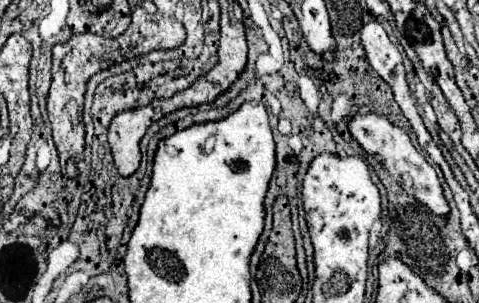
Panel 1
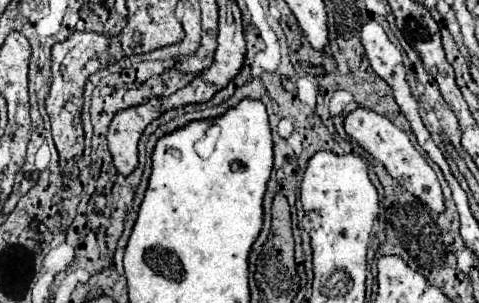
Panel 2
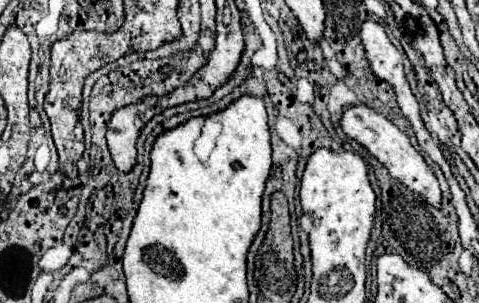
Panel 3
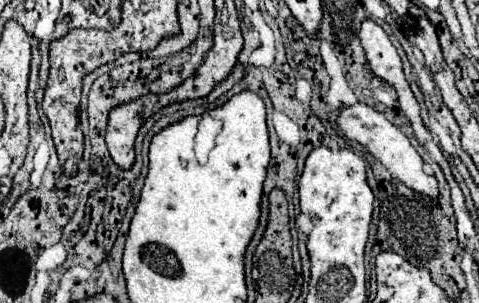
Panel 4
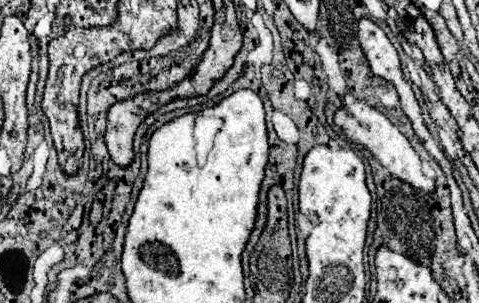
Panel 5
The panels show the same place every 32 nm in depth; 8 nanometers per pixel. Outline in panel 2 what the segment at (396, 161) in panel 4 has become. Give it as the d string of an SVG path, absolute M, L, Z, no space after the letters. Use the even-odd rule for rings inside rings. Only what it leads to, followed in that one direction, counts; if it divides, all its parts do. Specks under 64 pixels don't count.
M358 106L356 110L352 110L352 112L348 112L344 116L344 130L370 156L374 156L380 164L384 164L384 168L388 170L388 174L394 180L398 180L410 194L418 196L432 210L444 212L444 198L442 198L440 182L438 182L434 170L430 168L430 164L426 162L426 158L410 144L410 140L408 140L408 136L406 136L404 130L396 128L386 116L380 116L380 114L368 110L368 108L362 108L362 106Z

